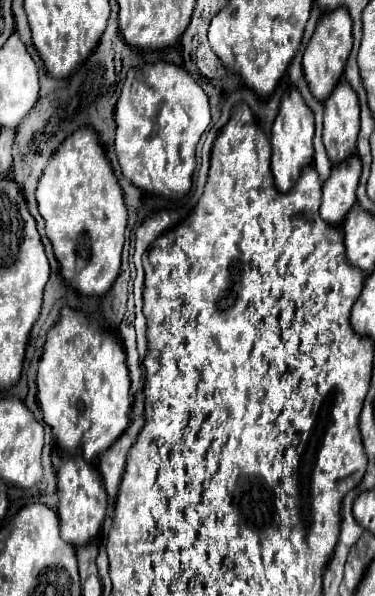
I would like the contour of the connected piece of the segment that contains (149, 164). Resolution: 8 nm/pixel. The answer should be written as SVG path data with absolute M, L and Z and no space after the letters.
M158 62L146 64L142 68L130 68L116 104L116 154L122 174L140 190L168 198L184 196L192 184L196 146L208 124L208 96L182 66L172 62Z

